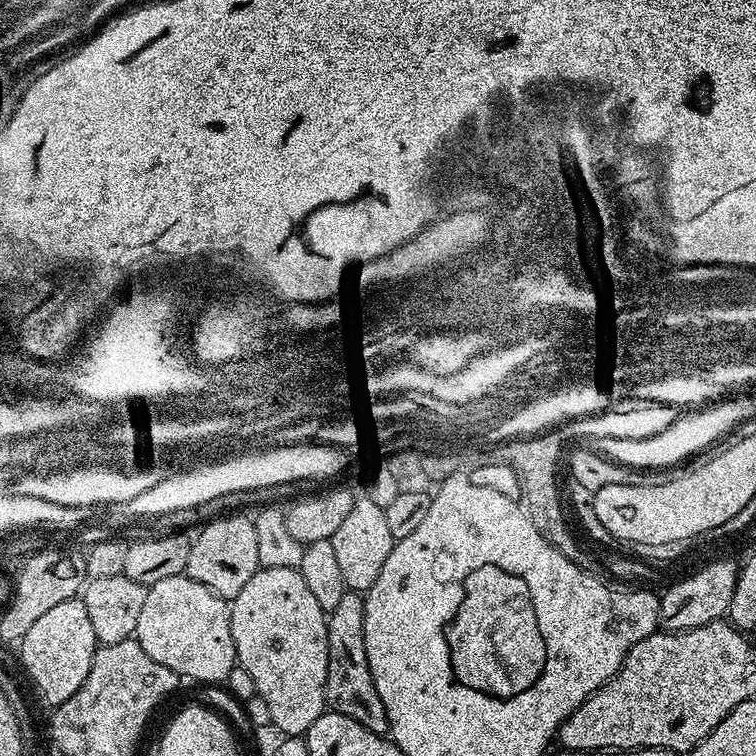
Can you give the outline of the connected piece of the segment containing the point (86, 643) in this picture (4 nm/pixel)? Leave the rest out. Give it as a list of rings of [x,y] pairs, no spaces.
[[[80,598],[58,602],[58,606],[42,614],[42,618],[38,618],[38,622],[34,622],[34,626],[30,626],[30,630],[26,630],[24,637],[18,641],[20,660],[29,678],[52,706],[66,702],[66,698],[70,698],[78,686],[86,682],[97,647],[94,626],[90,626],[90,617],[86,615],[86,606]]]

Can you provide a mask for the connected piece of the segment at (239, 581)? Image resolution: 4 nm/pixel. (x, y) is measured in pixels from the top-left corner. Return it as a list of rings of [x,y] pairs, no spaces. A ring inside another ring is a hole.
[[[247,515],[212,520],[196,537],[191,537],[186,575],[194,582],[206,586],[218,597],[237,596],[259,568],[258,538],[254,535],[254,526]]]

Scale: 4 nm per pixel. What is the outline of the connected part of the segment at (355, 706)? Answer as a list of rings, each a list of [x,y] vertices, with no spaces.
[[[351,590],[345,591],[344,596],[338,602],[338,606],[334,606],[334,610],[327,613],[328,621],[328,665],[326,666],[326,686],[324,687],[324,702],[331,711],[338,714],[346,714],[346,718],[354,718],[354,722],[359,722],[362,726],[366,726],[366,730],[370,730],[374,734],[384,736],[388,732],[388,719],[386,718],[386,706],[382,706],[382,698],[378,698],[378,689],[374,687],[374,678],[370,674],[370,662],[366,662],[366,634],[364,633],[364,596],[357,594]]]

